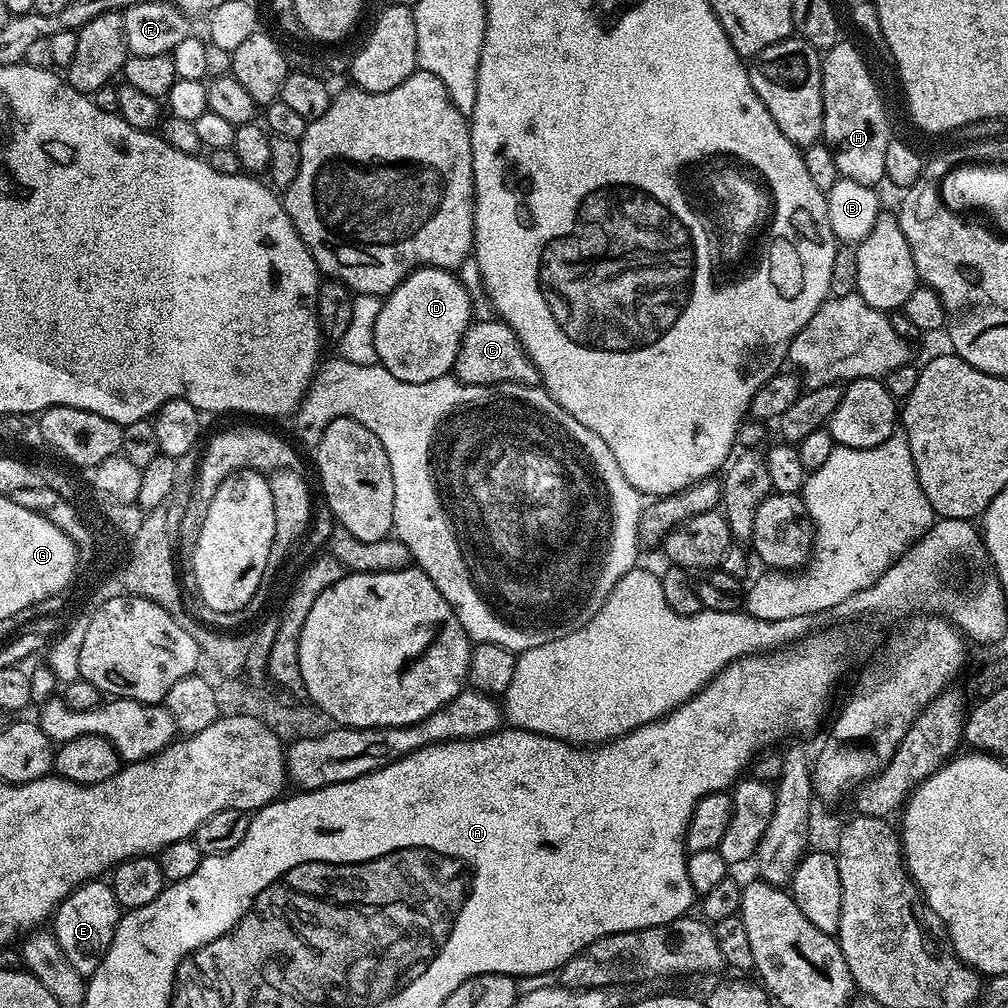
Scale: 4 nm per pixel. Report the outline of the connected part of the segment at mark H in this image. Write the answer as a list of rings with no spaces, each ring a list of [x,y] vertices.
[[[841,42],[827,49],[822,56],[822,83],[824,86],[823,143],[831,148],[841,177],[854,182],[876,186],[884,180],[886,146],[890,139],[888,116],[880,101],[880,92],[852,44]]]

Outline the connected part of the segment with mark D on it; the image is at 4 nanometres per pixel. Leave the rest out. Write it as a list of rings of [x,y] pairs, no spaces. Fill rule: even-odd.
[[[418,268],[383,297],[381,313],[374,324],[374,346],[377,347],[379,365],[402,382],[430,382],[445,379],[455,369],[460,342],[473,323],[470,298],[462,286],[459,275],[446,268]]]

